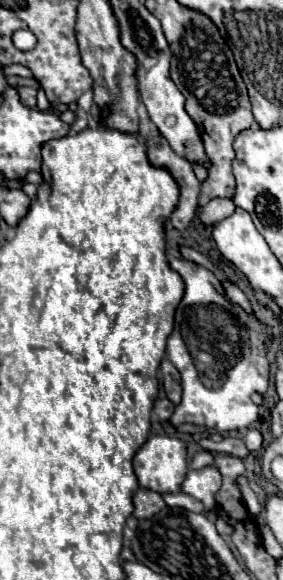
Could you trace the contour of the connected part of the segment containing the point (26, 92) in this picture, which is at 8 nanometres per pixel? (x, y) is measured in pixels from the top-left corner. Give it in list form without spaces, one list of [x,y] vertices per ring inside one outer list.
[[[20,86],[18,88],[18,96],[20,96],[20,100],[22,100],[24,106],[28,106],[28,108],[34,108],[36,106],[36,90],[34,88]]]

